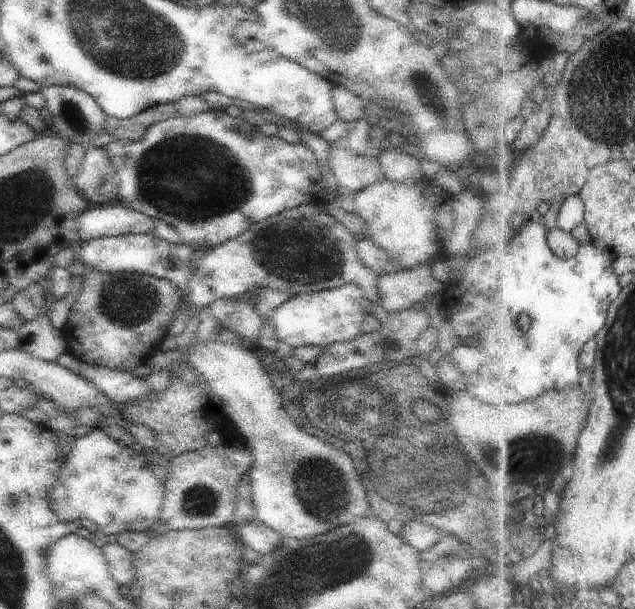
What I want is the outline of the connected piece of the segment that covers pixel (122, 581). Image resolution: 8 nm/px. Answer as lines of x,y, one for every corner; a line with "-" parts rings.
107,543
101,549
112,578
120,586
130,586
136,580
133,552
120,543

